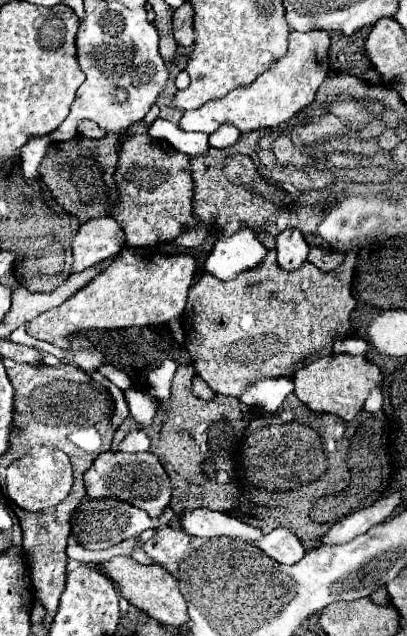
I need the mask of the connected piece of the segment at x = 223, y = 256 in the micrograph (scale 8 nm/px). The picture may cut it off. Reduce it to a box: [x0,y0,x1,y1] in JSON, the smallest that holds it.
[203,225,267,279]

